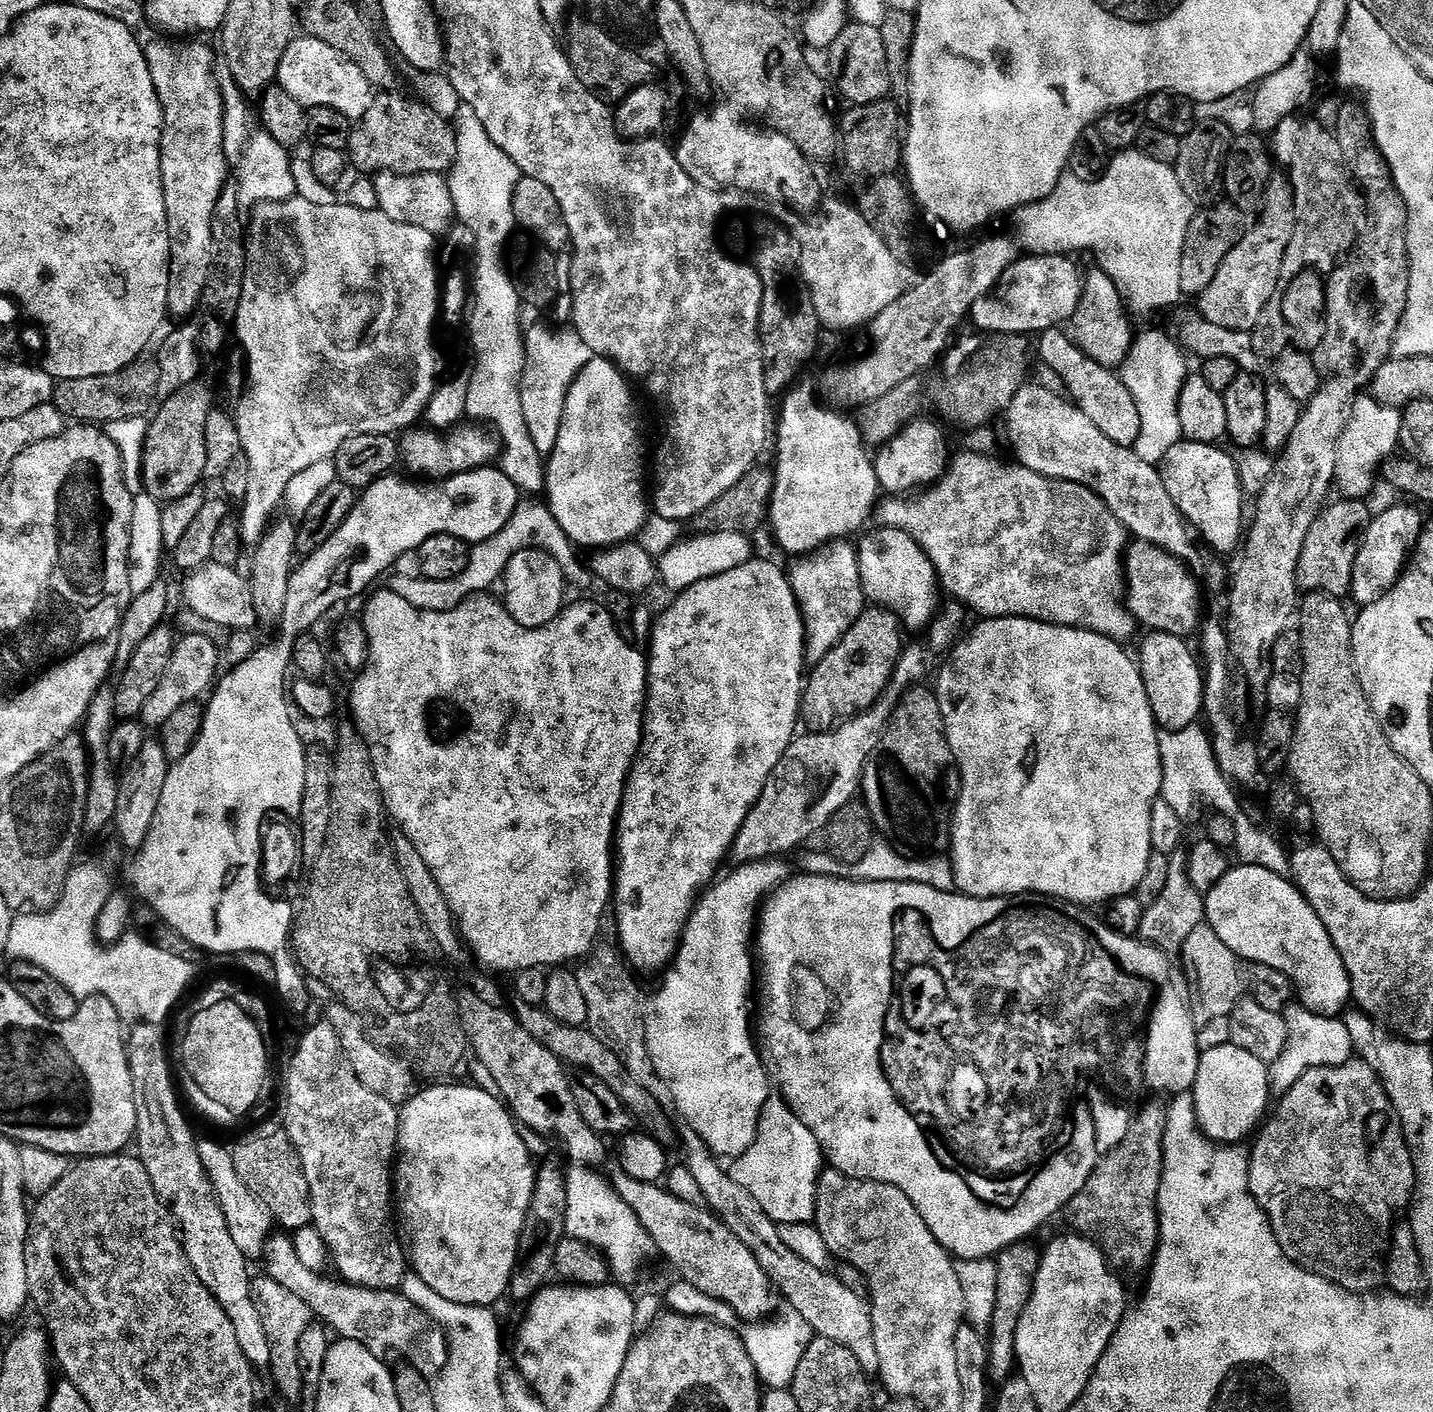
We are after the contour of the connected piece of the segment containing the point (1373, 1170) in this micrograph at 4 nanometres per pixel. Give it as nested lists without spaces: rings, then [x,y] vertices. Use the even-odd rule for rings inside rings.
[[[1359,1058],[1349,1059],[1348,1063],[1329,1068],[1315,1068],[1298,1078],[1290,1090],[1279,1097],[1280,1105],[1267,1117],[1266,1123],[1259,1129],[1255,1137],[1256,1145],[1248,1156],[1248,1189],[1250,1194],[1262,1206],[1262,1210],[1268,1216],[1268,1221],[1272,1227],[1274,1238],[1278,1246],[1295,1264],[1304,1269],[1305,1273],[1320,1276],[1323,1280],[1328,1280],[1331,1284],[1336,1284],[1340,1288],[1345,1288],[1347,1292],[1358,1292],[1361,1294],[1372,1294],[1376,1288],[1385,1283],[1388,1274],[1388,1254],[1392,1246],[1392,1229],[1397,1227],[1398,1219],[1396,1215],[1400,1211],[1407,1209],[1413,1203],[1413,1192],[1415,1190],[1415,1170],[1409,1164],[1407,1153],[1405,1152],[1408,1143],[1402,1130],[1402,1122],[1399,1121],[1398,1114],[1387,1096],[1386,1090],[1380,1081],[1379,1074],[1375,1073],[1370,1066],[1364,1064]],[[1374,1116],[1384,1116],[1382,1122],[1384,1128],[1378,1136],[1370,1134],[1370,1120]]]

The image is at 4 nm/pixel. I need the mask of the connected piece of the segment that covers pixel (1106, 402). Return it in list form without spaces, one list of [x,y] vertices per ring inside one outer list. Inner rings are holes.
[[[1061,327],[1046,329],[1038,334],[1038,352],[1041,360],[1064,382],[1069,399],[1080,408],[1086,418],[1101,430],[1106,438],[1123,448],[1135,447],[1141,419],[1134,396],[1126,389],[1119,375],[1105,364],[1090,359],[1062,332]]]

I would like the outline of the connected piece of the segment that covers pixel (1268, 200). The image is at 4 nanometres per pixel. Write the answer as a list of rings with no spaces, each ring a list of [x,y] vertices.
[[[1273,187],[1264,193],[1260,217],[1252,229],[1245,231],[1232,245],[1224,261],[1218,266],[1218,274],[1198,297],[1199,319],[1214,322],[1214,326],[1226,326],[1226,330],[1251,333],[1260,323],[1266,306],[1273,303],[1281,283],[1280,267],[1283,250],[1290,235],[1290,200],[1280,188]]]

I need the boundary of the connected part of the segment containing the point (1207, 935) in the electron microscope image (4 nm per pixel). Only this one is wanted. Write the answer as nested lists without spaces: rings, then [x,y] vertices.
[[[1207,922],[1190,930],[1190,936],[1178,949],[1178,960],[1189,982],[1189,1006],[1197,1025],[1210,1022],[1214,1018],[1231,1016],[1234,1006],[1246,992],[1242,961],[1234,954],[1234,950],[1230,950],[1230,946],[1226,946],[1226,942],[1222,942],[1222,938],[1218,938],[1218,934],[1214,934]]]

